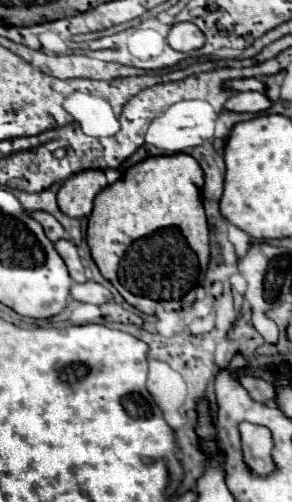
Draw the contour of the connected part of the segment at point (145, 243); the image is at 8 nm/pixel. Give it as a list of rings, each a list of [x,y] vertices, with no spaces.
[[[187,153],[147,157],[129,167],[121,179],[107,185],[93,205],[87,225],[87,243],[91,255],[105,279],[123,295],[123,299],[145,315],[155,315],[159,307],[177,309],[183,297],[203,285],[209,265],[209,227],[201,201],[203,171],[195,157]]]

